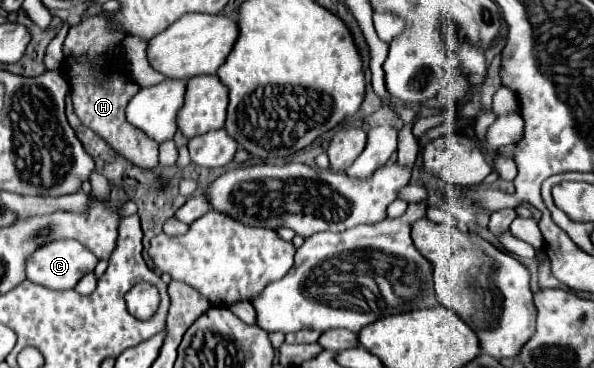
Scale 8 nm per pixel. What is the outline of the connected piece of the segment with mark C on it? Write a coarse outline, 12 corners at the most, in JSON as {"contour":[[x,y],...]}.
{"contour":[[73,239],[37,247],[27,279],[63,291],[93,271],[97,257]]}

